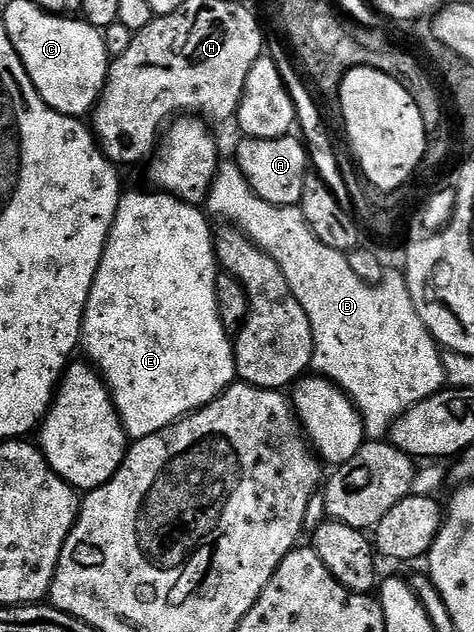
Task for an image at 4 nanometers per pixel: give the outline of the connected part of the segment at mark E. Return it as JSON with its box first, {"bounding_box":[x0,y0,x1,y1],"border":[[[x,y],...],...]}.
{"bounding_box":[80,189,236,440],"border":[[[127,189],[118,200],[118,211],[106,241],[104,256],[100,260],[100,268],[96,268],[96,276],[92,280],[92,292],[88,292],[88,304],[82,317],[82,337],[80,339],[81,349],[83,351],[86,349],[85,357],[105,380],[106,387],[110,390],[110,399],[118,409],[122,426],[126,429],[127,435],[134,440],[152,436],[156,432],[168,428],[173,422],[195,414],[200,408],[212,404],[212,400],[220,397],[236,381],[234,344],[231,335],[226,333],[224,324],[220,324],[220,312],[216,308],[216,280],[220,267],[218,255],[214,253],[215,231],[210,230],[209,220],[211,221],[211,219],[195,203],[186,202],[171,194],[163,194],[161,190],[145,189]]]}

